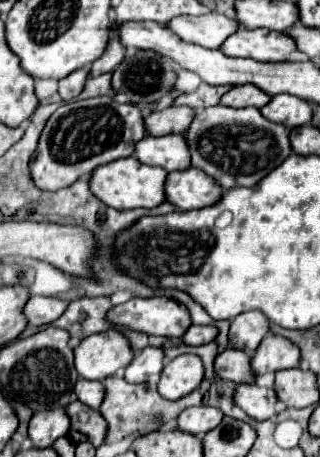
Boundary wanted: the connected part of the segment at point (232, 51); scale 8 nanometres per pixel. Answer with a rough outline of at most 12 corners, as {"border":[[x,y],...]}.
{"border":[[241,28],[225,40],[229,56],[291,62],[297,44],[285,32]]}

